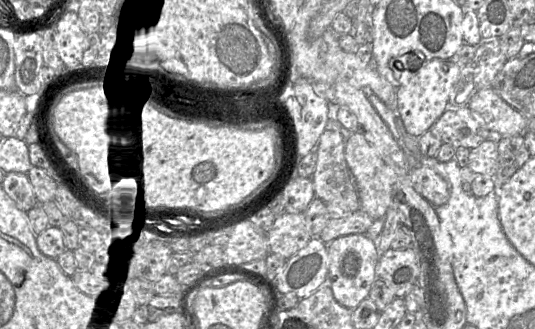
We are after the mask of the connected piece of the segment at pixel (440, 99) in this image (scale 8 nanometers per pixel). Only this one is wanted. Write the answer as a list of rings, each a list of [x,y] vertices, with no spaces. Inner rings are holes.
[[[432,59],[426,61],[408,83],[397,88],[397,117],[408,133],[420,137],[443,115],[449,107],[450,94],[460,76],[461,68],[453,60]]]

